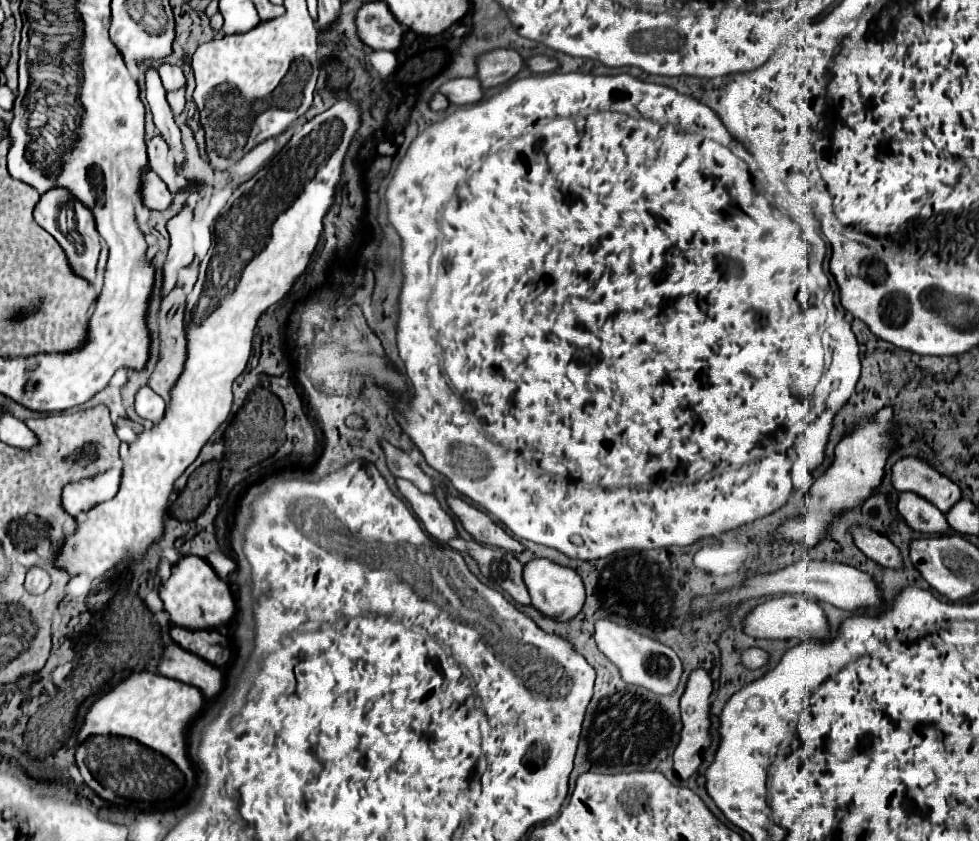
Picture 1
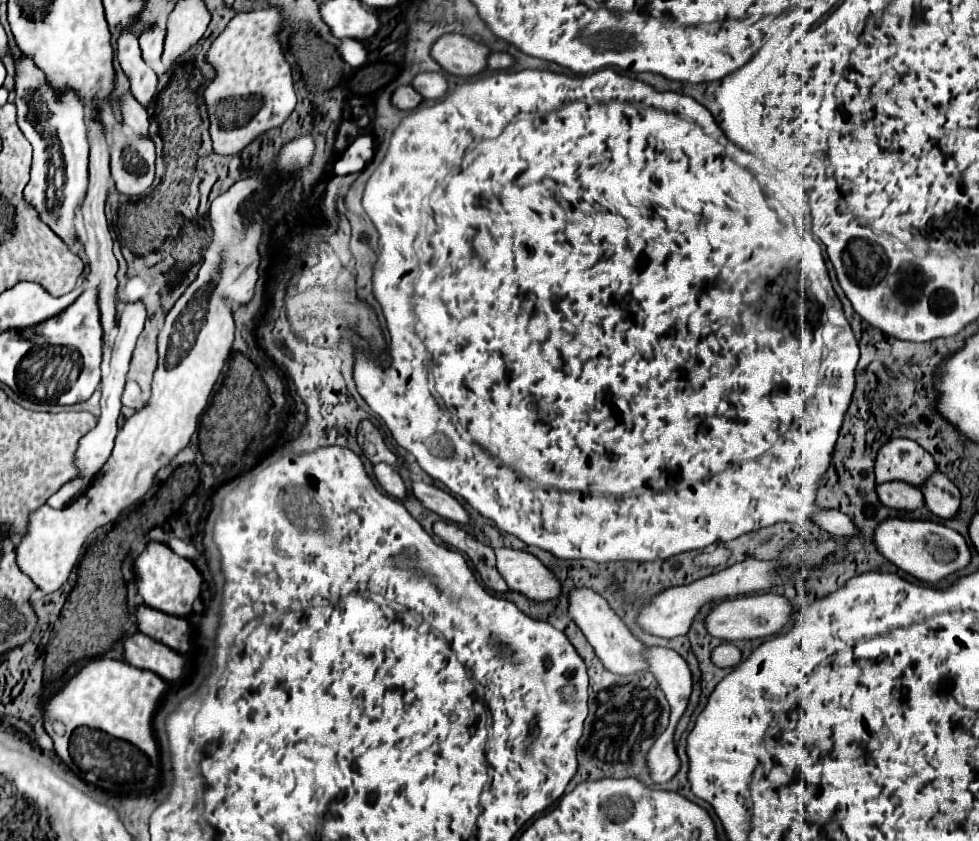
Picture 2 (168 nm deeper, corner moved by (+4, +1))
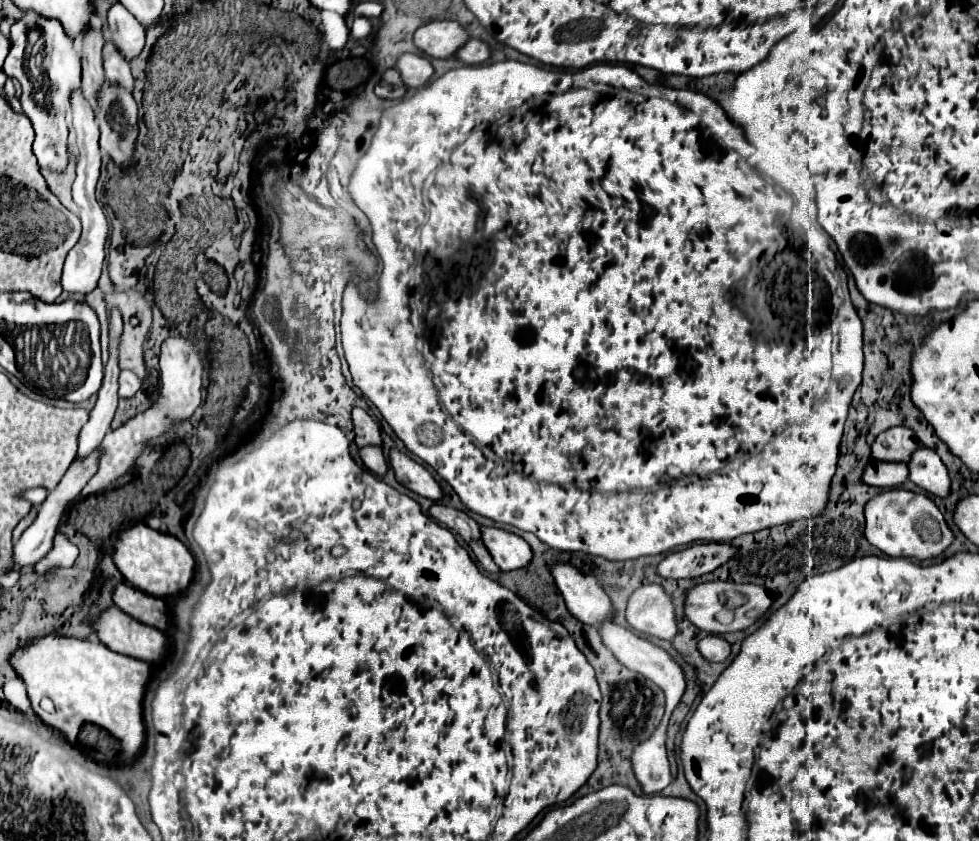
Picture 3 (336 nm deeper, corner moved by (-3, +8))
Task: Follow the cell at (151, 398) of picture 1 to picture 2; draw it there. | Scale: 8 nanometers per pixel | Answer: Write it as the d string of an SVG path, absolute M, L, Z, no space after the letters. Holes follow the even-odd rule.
M128 381L126 387L124 387L122 405L124 405L124 407L132 407L132 409L136 409L136 411L144 405L144 401L142 401L142 391L140 391L140 387L138 387L134 381Z

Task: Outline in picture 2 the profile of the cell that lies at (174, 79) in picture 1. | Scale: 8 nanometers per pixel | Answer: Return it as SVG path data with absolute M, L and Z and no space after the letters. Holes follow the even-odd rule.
M158 23L150 25L150 27L144 27L138 41L140 41L140 49L142 49L142 57L146 63L154 65L160 55L162 55L162 45L164 45L164 33L166 29L160 27Z

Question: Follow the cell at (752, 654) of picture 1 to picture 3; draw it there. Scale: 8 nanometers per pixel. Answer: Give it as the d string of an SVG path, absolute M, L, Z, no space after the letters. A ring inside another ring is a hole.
M707 636L699 642L699 652L709 660L709 662L723 662L731 654L731 644L721 638L721 636Z

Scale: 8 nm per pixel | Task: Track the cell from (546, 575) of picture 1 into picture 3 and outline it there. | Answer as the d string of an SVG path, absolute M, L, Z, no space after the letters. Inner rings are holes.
M481 528L483 532L483 542L489 548L495 564L503 570L519 570L525 568L525 564L529 564L531 560L531 548L529 544L525 544L525 540L517 534L505 532L501 528Z

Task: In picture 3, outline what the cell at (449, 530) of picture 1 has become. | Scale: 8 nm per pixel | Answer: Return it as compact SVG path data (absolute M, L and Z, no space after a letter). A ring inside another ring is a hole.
M365 446L359 450L361 454L361 460L363 464L377 476L385 476L387 474L387 468L389 468L389 462L387 458L383 456L383 450L379 446Z

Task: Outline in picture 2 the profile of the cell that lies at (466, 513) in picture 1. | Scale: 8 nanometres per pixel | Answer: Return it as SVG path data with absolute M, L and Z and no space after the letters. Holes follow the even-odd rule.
M412 481L412 495L430 511L438 513L442 519L454 521L454 523L468 523L468 513L464 507L446 491L428 485L424 481Z

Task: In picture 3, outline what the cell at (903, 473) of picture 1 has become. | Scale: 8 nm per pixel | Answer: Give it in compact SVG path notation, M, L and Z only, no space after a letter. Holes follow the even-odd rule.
M895 426L877 436L873 442L873 458L875 460L887 460L887 462L909 462L909 456L923 444L915 436L911 428L905 426Z

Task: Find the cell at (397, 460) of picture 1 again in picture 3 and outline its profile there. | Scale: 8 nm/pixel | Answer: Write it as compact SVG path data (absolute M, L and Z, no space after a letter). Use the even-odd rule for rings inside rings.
M363 408L353 410L353 424L355 424L355 442L359 448L383 444L379 424Z

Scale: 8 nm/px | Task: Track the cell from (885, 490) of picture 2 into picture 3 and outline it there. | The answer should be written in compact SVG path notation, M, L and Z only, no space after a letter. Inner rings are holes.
M871 460L863 472L863 482L877 488L899 488L909 480L909 468L903 462L877 462Z

